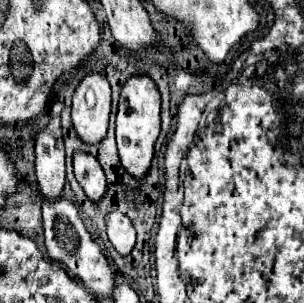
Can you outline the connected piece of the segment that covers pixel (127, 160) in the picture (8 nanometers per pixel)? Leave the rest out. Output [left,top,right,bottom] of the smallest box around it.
[116,74,160,178]

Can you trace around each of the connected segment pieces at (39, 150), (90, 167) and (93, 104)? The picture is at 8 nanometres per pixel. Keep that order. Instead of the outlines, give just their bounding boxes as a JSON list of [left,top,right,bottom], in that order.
[[34,116,66,198],[72,150,106,202],[72,72,110,144]]

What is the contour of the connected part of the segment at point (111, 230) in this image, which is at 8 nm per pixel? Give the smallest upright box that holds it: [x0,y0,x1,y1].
[106,212,136,254]

